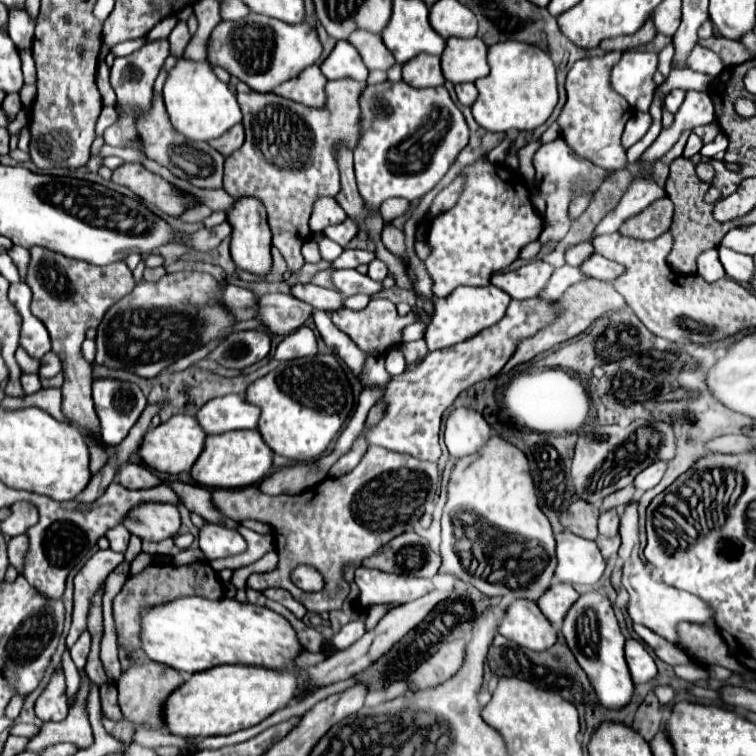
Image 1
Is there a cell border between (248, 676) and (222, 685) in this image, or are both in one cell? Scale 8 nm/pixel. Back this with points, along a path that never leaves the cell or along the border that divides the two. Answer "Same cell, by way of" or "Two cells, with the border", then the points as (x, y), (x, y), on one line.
Same cell, by way of (236, 681)

